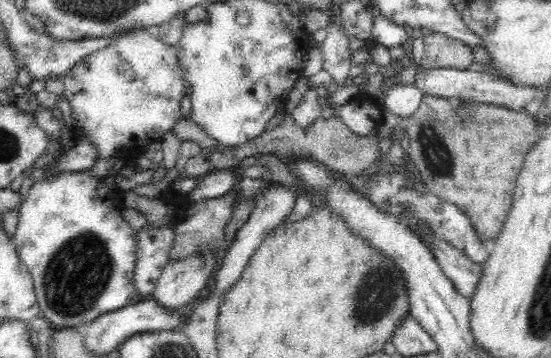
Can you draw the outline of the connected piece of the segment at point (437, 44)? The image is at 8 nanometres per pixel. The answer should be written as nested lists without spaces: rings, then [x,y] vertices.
[[[431,33],[423,37],[425,51],[421,60],[424,69],[449,68],[466,70],[473,62],[473,50],[468,44],[445,34]]]

